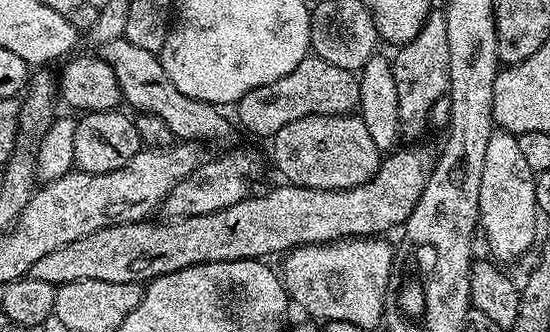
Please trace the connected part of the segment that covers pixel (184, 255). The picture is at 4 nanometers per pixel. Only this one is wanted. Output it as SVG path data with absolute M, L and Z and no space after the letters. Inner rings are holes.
M392 151L380 163L375 176L361 186L341 190L313 190L283 182L280 183L280 188L275 188L272 192L263 192L260 196L248 195L247 199L225 210L217 210L213 214L190 216L184 220L168 219L163 222L167 224L140 222L109 226L105 230L85 234L85 238L77 238L77 242L65 242L65 246L57 246L57 250L45 254L45 258L38 262L33 262L29 274L33 278L41 278L41 282L49 282L56 286L85 278L93 278L97 282L143 284L154 280L156 276L173 274L173 270L181 270L194 264L226 260L263 260L271 258L267 256L278 257L280 254L286 254L291 249L305 244L330 244L332 240L348 238L375 238L380 234L387 234L390 228L399 230L406 225L425 190L427 178L431 175L432 157L427 157L423 152L403 154L399 151Z

